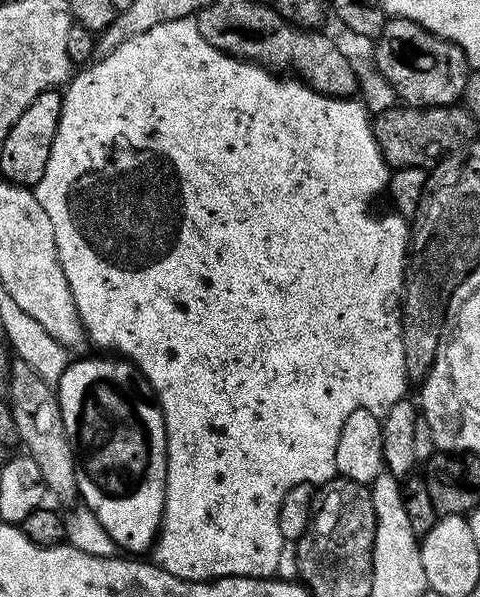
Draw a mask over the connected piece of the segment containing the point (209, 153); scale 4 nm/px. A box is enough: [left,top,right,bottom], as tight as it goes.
[33,18,409,581]

